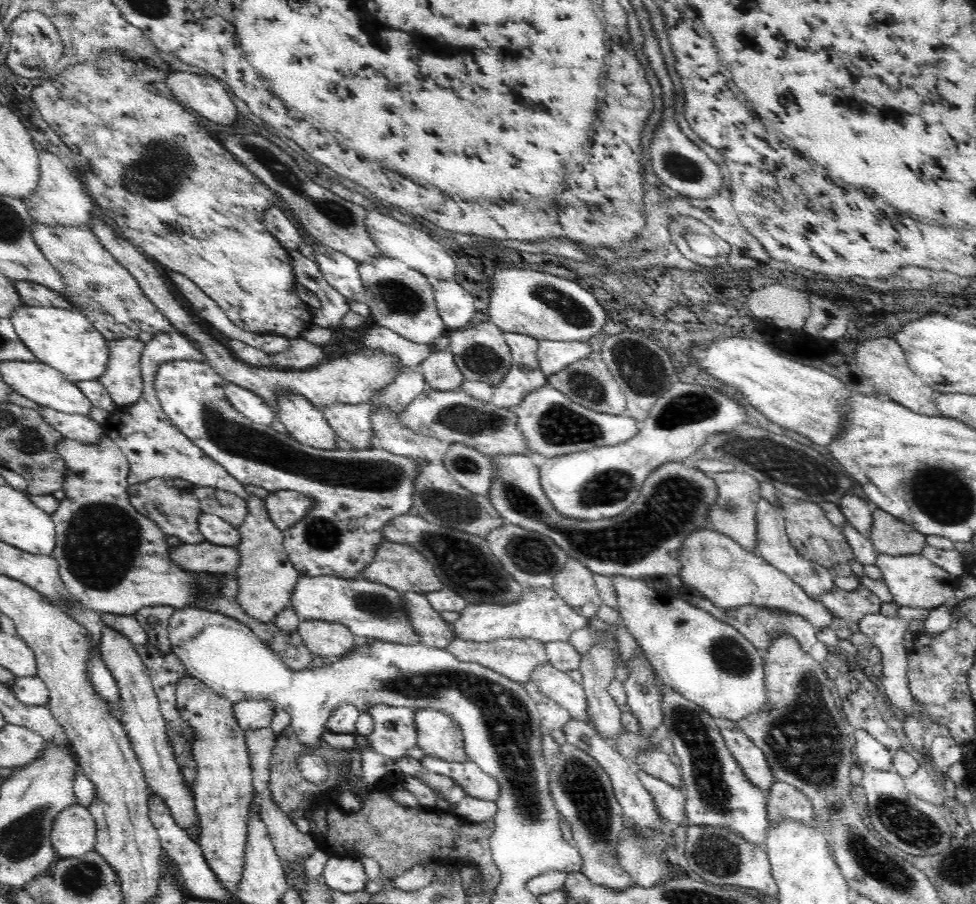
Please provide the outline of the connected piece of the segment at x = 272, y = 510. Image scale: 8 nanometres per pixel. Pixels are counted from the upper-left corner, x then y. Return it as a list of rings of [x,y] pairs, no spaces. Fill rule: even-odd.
[[[277,490],[267,493],[265,501],[270,517],[282,532],[300,524],[300,520],[316,506],[314,503],[316,499],[291,490]]]

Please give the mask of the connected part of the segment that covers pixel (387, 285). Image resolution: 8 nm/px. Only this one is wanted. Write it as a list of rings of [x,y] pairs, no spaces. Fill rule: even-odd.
[[[382,255],[360,262],[358,270],[364,285],[365,301],[376,325],[388,328],[411,342],[436,344],[447,329],[438,312],[433,286],[424,273],[409,268],[402,260]]]

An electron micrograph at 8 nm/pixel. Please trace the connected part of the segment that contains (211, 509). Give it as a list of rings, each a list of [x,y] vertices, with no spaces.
[[[195,487],[194,492],[202,512],[219,516],[237,529],[243,523],[247,513],[244,497],[216,487]]]

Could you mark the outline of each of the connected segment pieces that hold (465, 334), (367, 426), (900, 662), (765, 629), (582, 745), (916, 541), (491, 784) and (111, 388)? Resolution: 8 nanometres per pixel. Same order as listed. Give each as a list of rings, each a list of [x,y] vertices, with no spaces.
[[[491,321],[482,322],[468,330],[455,330],[449,338],[451,341],[449,348],[454,353],[454,360],[462,371],[463,378],[482,380],[496,385],[512,364],[510,348],[504,341],[504,331]]]
[[[326,403],[322,408],[331,429],[342,439],[356,443],[358,449],[366,448],[373,433],[371,403]]]
[[[909,606],[898,607],[898,613],[894,617],[887,617],[878,611],[877,613],[866,613],[858,623],[860,632],[866,634],[872,639],[874,645],[882,651],[881,665],[884,667],[882,670],[882,686],[884,687],[885,696],[884,700],[890,701],[903,713],[914,713],[919,715],[920,705],[912,699],[909,681],[908,681],[908,666],[906,659],[906,647],[902,643],[904,634],[907,632],[907,624],[912,619],[924,619],[927,617],[929,610],[922,610],[921,608],[910,608]]]
[[[686,587],[682,588],[682,592],[678,594],[682,599],[690,604],[696,606],[696,608],[702,608],[706,612],[714,615],[718,620],[726,621],[726,623],[734,625],[754,646],[758,649],[764,650],[769,644],[770,640],[774,638],[778,633],[786,631],[790,635],[796,636],[798,640],[801,640],[802,647],[806,651],[810,651],[812,646],[817,642],[817,632],[818,629],[808,620],[802,617],[802,615],[797,612],[790,612],[785,608],[772,608],[767,606],[747,606],[743,608],[738,608],[737,610],[726,611],[723,608],[718,608],[706,600],[698,591],[693,588]]]
[[[571,719],[564,724],[562,730],[564,732],[564,737],[566,738],[566,743],[583,750],[606,769],[606,773],[610,775],[616,799],[621,805],[624,814],[628,816],[628,819],[631,822],[639,824],[642,827],[652,827],[654,829],[662,830],[670,829],[666,824],[663,824],[661,819],[659,819],[650,795],[644,791],[644,787],[637,775],[637,772],[640,769],[637,766],[634,766],[626,757],[623,757],[622,754],[618,752],[618,749],[613,742],[605,740],[595,728],[583,721]]]
[[[882,509],[872,512],[872,524],[869,530],[877,554],[888,556],[906,556],[919,554],[927,544],[926,535],[902,522],[896,515]]]
[[[426,754],[419,761],[430,771],[449,776],[455,780],[466,796],[497,802],[498,783],[492,776],[484,772],[478,763],[472,760],[466,763],[450,762]]]
[[[126,337],[107,341],[109,359],[99,381],[110,393],[116,407],[124,407],[135,403],[143,391],[143,376],[141,375],[141,356],[145,343],[138,337]]]

